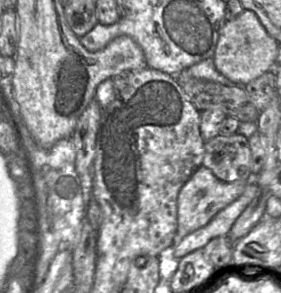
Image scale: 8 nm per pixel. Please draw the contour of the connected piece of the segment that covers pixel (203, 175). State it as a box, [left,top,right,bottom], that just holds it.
[175,166,250,242]

